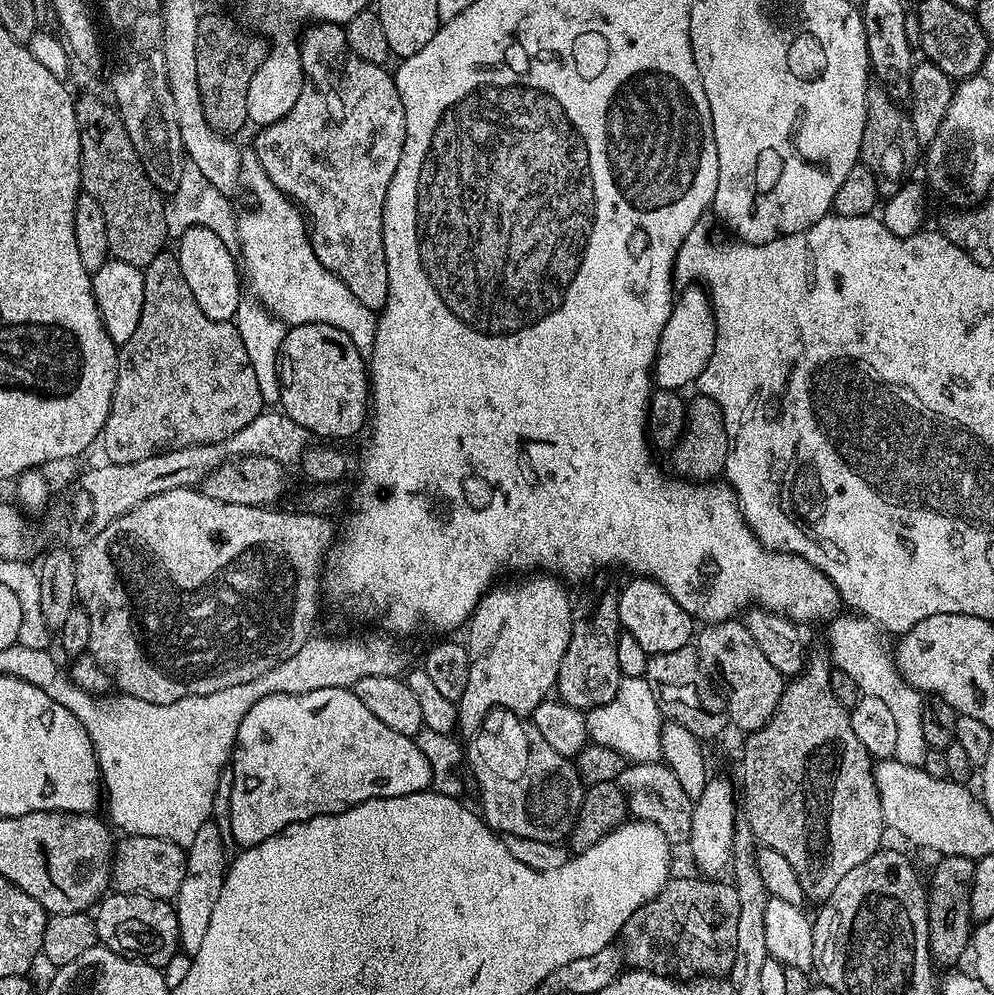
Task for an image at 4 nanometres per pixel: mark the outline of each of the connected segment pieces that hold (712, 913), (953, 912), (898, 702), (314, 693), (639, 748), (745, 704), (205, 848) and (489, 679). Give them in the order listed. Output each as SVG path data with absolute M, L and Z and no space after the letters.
M673 875L653 900L630 916L618 937L629 969L673 978L724 978L731 973L740 914L736 886L696 876Z
M940 856L932 881L926 884L928 894L928 948L937 965L956 966L964 956L974 935L974 921L970 910L972 879L976 873L976 861L961 856Z
M859 614L835 616L827 628L828 649L826 652L832 661L833 669L850 674L850 678L854 678L854 682L858 682L863 695L882 698L882 702L886 702L886 706L890 706L890 715L894 718L894 726L898 726L894 759L903 764L923 765L929 750L926 738L922 738L922 706L925 697L914 686L910 686L900 673L900 668L896 665L889 645L888 648L884 645L883 638L885 639L885 637L882 635L881 629Z
M331 688L330 690L310 690L310 694L270 694L256 702L242 718L242 726L238 726L236 747L232 749L230 767L233 770L234 784L230 790L230 825L237 845L241 849L252 848L258 842L278 834L286 826L296 824L300 820L309 820L315 816L338 814L342 810L350 810L367 800L374 798L390 798L402 794L427 792L432 788L431 764L419 748L417 741L406 734L398 734L398 730L390 730L386 722L374 718L370 709L358 698L358 694L350 688Z
M630 676L621 679L620 689L609 704L603 704L587 713L588 734L593 745L609 747L634 764L654 764L661 759L660 730L662 713L647 679Z
M739 619L724 620L720 624L709 624L701 629L701 632L699 629L698 635L695 637L694 647L699 652L701 661L708 662L708 659L712 659L716 663L716 668L720 671L725 686L728 687L726 711L729 721L733 725L737 724L744 734L757 732L770 722L772 715L776 712L776 707L779 706L784 693L786 677L778 670L774 670L774 666L766 658L766 654L762 654L758 642L754 642L754 634L750 634L750 630Z
M213 822L206 823L198 829L198 834L194 834L194 842L190 842L186 851L186 878L182 878L182 886L176 895L174 907L178 918L180 948L185 953L194 954L198 946L202 946L206 930L210 927L210 917L214 905L218 902L218 893L222 890L224 873L228 871L230 861L223 854L221 835L218 826Z
M536 574L534 578L526 578L519 584L508 584L506 586L495 585L490 588L486 595L479 602L479 606L472 613L472 619L469 621L466 633L468 632L468 640L466 639L466 647L468 649L468 657L470 658L469 681L466 684L466 691L462 694L462 698L457 701L457 729L460 734L464 734L466 738L470 738L473 733L479 731L482 722L486 718L486 714L494 708L504 708L511 712L518 713L523 716L531 715L532 711L546 700L551 692L555 689L558 676L558 667L562 662L562 657L569 645L570 630L572 629L572 617L574 615L574 607L570 604L570 598L565 590L566 587L557 577L550 574Z

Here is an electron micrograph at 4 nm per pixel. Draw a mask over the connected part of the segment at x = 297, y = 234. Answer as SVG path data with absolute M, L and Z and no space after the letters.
M248 150L242 156L242 184L248 187L250 195L256 199L256 209L239 217L240 222L240 247L238 249L239 259L242 261L243 271L246 273L246 284L252 287L251 295L259 300L273 316L277 317L285 326L294 324L329 324L330 326L338 326L346 334L350 334L350 342L354 342L354 346L358 346L358 350L365 354L371 353L374 346L374 338L376 337L376 321L377 313L373 309L362 306L362 302L358 302L358 298L350 292L350 286L346 286L346 282L339 280L330 270L326 270L326 266L322 266L322 262L318 260L314 250L312 249L312 237L310 235L310 225L306 219L305 213L293 201L289 200L284 193L279 192L270 182L270 178L265 174L259 161L256 160L255 151Z

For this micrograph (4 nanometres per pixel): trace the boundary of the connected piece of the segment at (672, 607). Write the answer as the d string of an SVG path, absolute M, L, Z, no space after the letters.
M636 576L625 588L619 589L618 618L623 631L632 635L649 656L666 654L670 650L682 650L694 640L694 621L674 598L651 576Z

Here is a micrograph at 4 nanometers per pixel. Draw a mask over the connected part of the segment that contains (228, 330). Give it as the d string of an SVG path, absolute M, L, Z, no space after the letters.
M165 250L154 258L145 268L144 285L146 294L142 298L142 318L138 318L138 326L130 342L119 345L116 357L118 358L118 374L114 386L114 398L110 406L110 414L106 418L106 426L102 433L102 445L107 463L129 464L130 462L142 462L142 458L157 456L170 450L182 450L186 446L198 446L199 444L219 444L226 438L238 434L244 426L250 426L254 418L258 418L261 412L265 411L266 405L262 398L262 390L258 390L258 377L254 374L254 366L250 366L250 354L246 354L246 345L242 342L242 334L238 334L235 323L232 320L215 320L206 314L202 314L202 306L194 299L190 291L190 285L182 274L179 255L175 251Z

